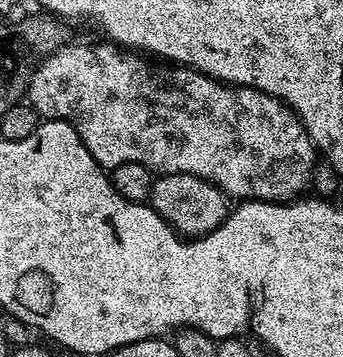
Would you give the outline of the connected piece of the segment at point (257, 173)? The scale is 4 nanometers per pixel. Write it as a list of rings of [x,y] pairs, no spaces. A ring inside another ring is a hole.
[[[69,44],[54,51],[53,54],[39,60],[38,65],[31,71],[26,91],[27,105],[36,111],[44,120],[59,120],[68,122],[78,132],[82,144],[94,156],[94,160],[105,170],[111,171],[115,166],[127,162],[142,164],[146,169],[161,174],[189,174],[212,182],[223,190],[232,200],[259,200],[261,202],[291,202],[297,196],[305,193],[304,185],[312,178],[312,165],[318,162],[318,155],[306,128],[300,122],[300,117],[291,110],[285,102],[278,101],[261,90],[249,86],[229,86],[226,82],[217,82],[216,79],[206,76],[202,72],[192,70],[188,66],[165,64],[160,60],[149,60],[144,56],[137,56],[133,51],[123,49],[115,44],[104,46],[76,46]]]

